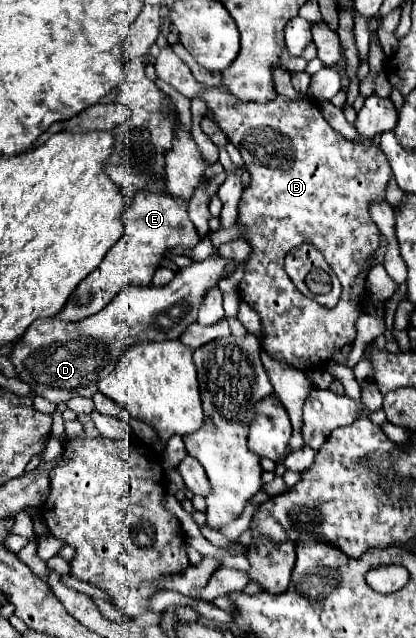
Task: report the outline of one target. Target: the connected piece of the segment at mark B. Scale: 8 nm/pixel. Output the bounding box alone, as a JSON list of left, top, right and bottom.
[156,47,392,371]

